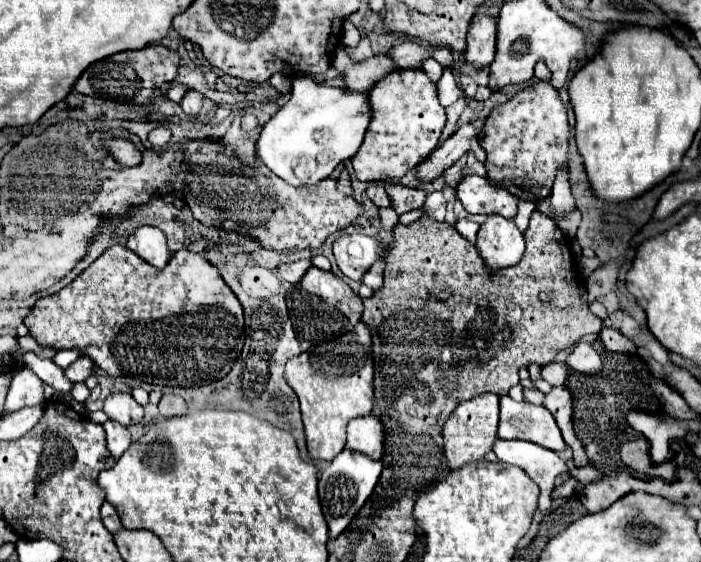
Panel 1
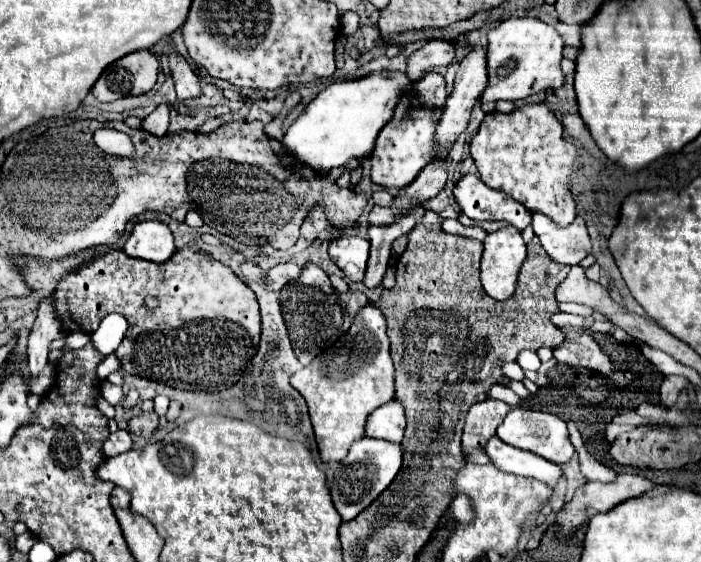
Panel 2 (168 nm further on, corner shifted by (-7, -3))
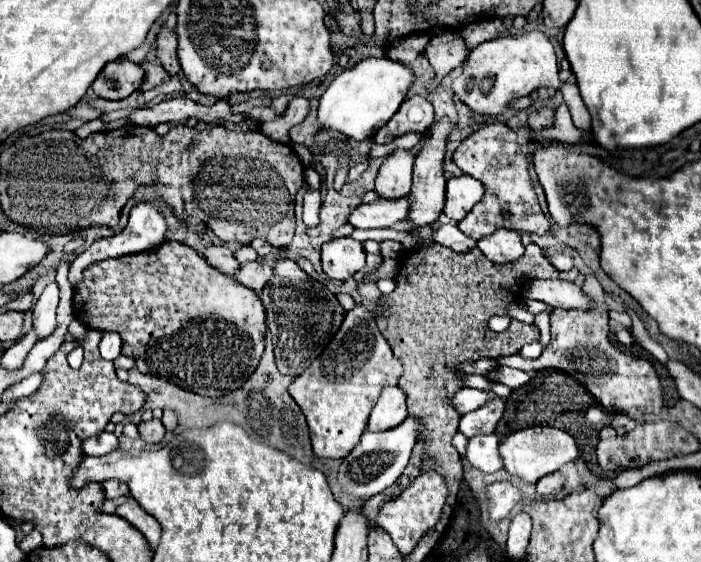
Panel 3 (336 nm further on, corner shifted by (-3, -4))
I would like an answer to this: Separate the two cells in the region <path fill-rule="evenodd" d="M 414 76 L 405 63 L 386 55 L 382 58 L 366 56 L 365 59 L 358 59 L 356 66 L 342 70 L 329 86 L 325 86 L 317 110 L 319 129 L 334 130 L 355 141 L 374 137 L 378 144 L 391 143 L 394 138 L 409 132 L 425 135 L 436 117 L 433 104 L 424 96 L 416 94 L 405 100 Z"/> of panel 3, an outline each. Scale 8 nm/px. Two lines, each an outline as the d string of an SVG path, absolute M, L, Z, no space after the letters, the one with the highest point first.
M386 55L382 58L366 56L365 59L358 59L356 66L342 70L329 86L325 86L317 110L319 129L334 130L355 141L375 137L398 112L413 85L414 76L405 63L392 60Z
M416 94L401 104L395 116L376 133L374 140L378 144L388 144L409 132L425 135L435 119L433 104Z

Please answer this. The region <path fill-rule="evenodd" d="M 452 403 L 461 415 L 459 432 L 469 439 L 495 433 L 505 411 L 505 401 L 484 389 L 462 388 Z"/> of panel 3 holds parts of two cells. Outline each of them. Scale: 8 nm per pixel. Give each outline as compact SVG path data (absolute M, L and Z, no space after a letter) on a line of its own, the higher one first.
M462 388L462 390L458 390L456 395L454 395L452 403L454 408L460 412L460 415L464 415L477 410L480 406L484 406L484 404L492 401L493 398L497 398L497 396L491 391Z
M493 398L484 406L480 406L473 412L461 415L459 432L466 438L474 438L485 434L493 434L505 411L505 401L501 398Z

